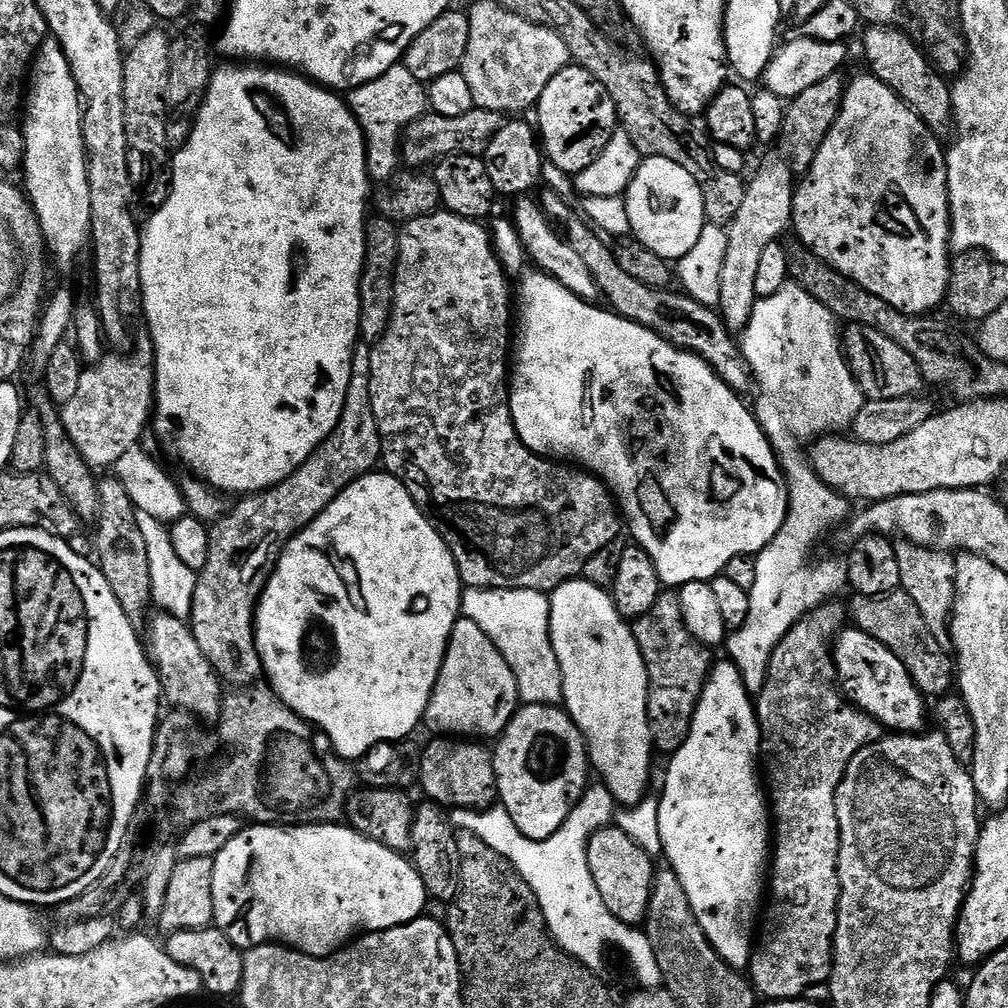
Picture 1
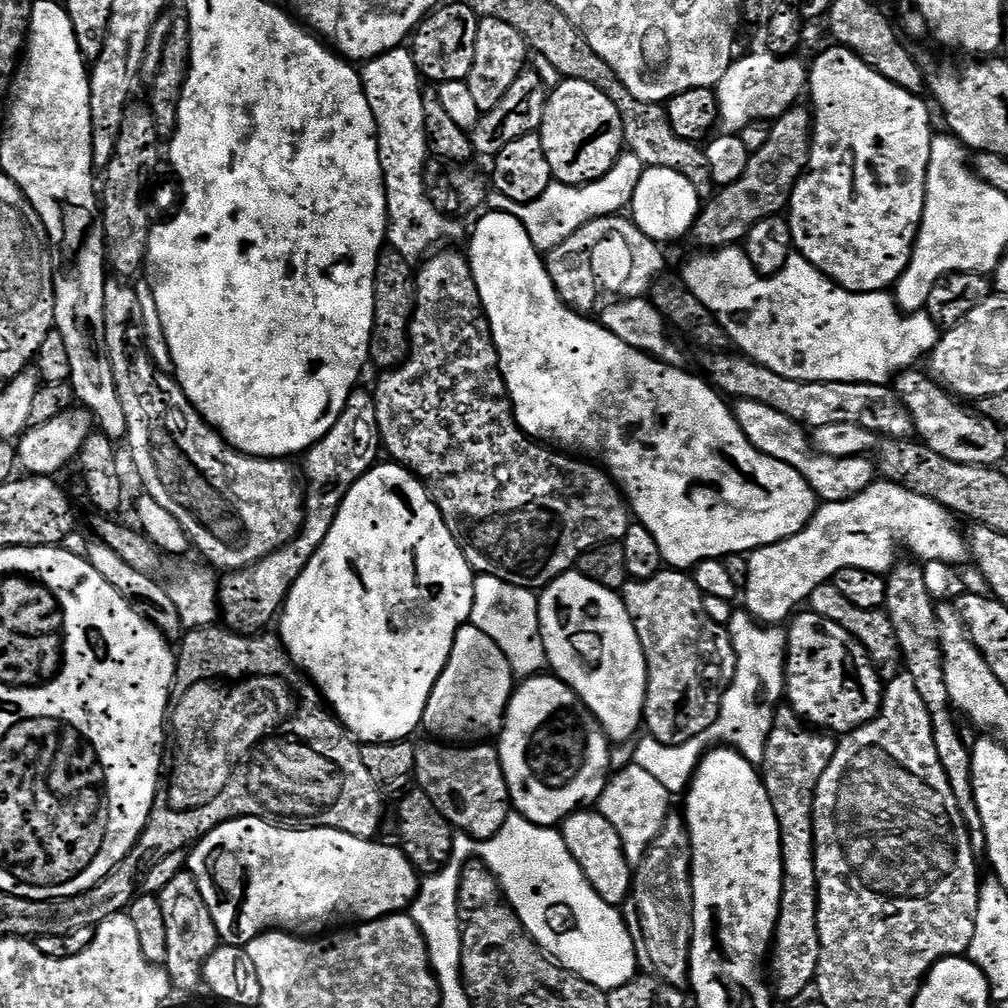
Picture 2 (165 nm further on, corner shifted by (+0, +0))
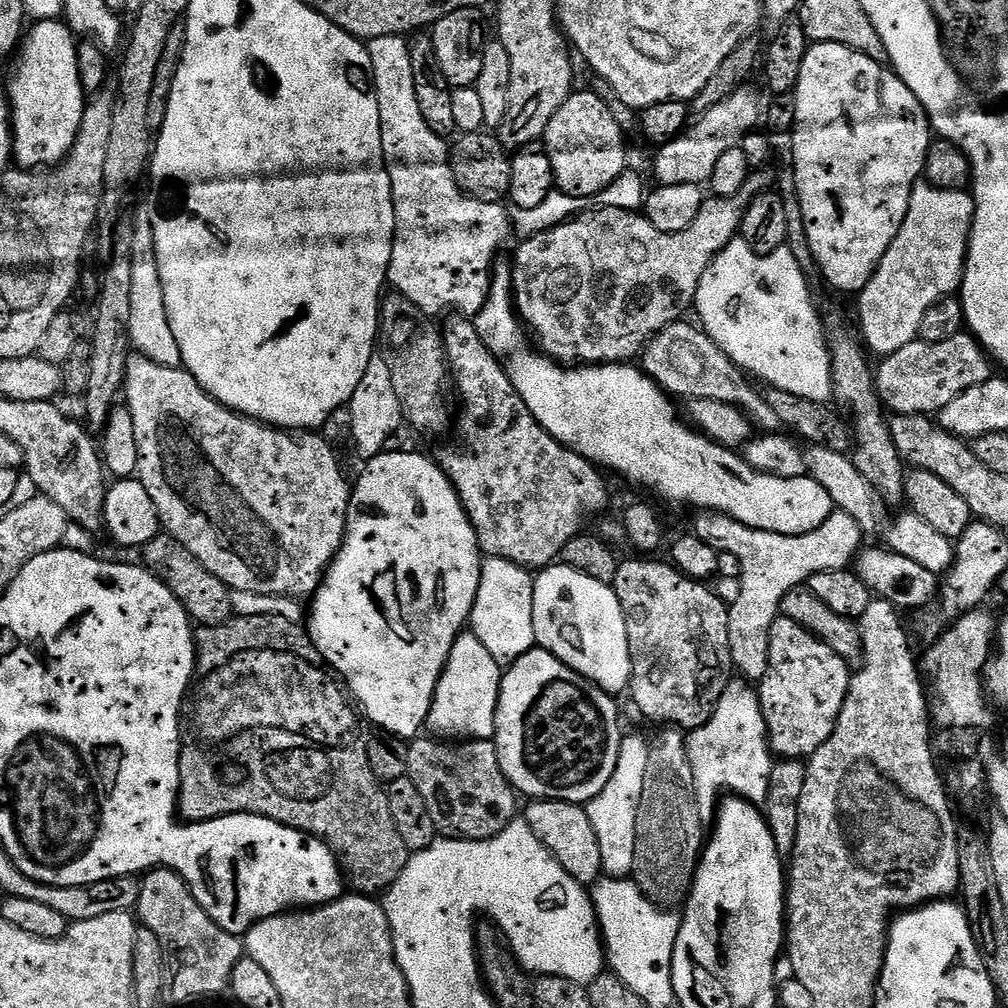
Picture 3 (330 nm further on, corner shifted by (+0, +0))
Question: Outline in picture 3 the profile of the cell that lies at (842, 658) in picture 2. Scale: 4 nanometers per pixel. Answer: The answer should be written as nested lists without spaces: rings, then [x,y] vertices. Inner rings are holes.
[[[783,614],[776,617],[768,645],[768,669],[758,682],[762,714],[768,723],[768,747],[786,760],[810,758],[834,734],[853,669],[830,646]]]

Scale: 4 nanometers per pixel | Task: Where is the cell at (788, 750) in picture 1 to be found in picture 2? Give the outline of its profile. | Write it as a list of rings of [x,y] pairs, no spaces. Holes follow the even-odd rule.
[[[777,707],[762,761],[762,779],[778,818],[780,849],[784,859],[782,898],[776,935],[770,949],[770,987],[777,1001],[796,1000],[807,988],[809,991],[818,970],[818,886],[812,803],[818,778],[822,778],[826,766],[830,766],[837,743],[835,735],[805,726],[791,708]]]

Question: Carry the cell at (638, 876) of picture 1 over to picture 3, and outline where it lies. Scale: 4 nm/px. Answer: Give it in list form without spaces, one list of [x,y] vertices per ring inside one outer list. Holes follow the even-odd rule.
[[[532,800],[529,808],[522,812],[522,819],[530,826],[530,830],[554,854],[558,866],[570,874],[578,883],[585,886],[595,885],[604,871],[601,847],[588,817],[587,807],[571,804],[565,800]]]

